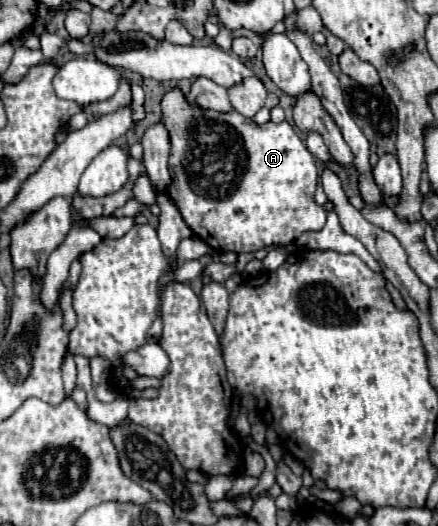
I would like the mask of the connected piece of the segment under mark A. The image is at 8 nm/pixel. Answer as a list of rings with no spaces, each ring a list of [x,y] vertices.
[[[171,88],[163,100],[161,100],[161,120],[167,124],[169,130],[169,138],[171,138],[171,154],[169,154],[169,172],[173,174],[173,182],[169,184],[169,196],[173,198],[173,204],[177,206],[177,210],[181,210],[181,216],[185,218],[185,224],[201,238],[205,240],[213,250],[217,252],[237,252],[237,254],[251,254],[257,252],[259,248],[267,246],[267,244],[291,244],[293,240],[297,240],[303,232],[315,232],[321,230],[325,226],[325,210],[321,206],[315,204],[313,200],[313,192],[317,186],[317,166],[315,166],[315,158],[309,154],[307,146],[301,144],[299,134],[295,132],[295,128],[289,122],[281,122],[281,124],[273,124],[267,122],[261,126],[257,126],[253,120],[237,114],[237,112],[215,112],[215,110],[201,110],[199,106],[191,104],[187,100],[187,94],[181,88]]]

